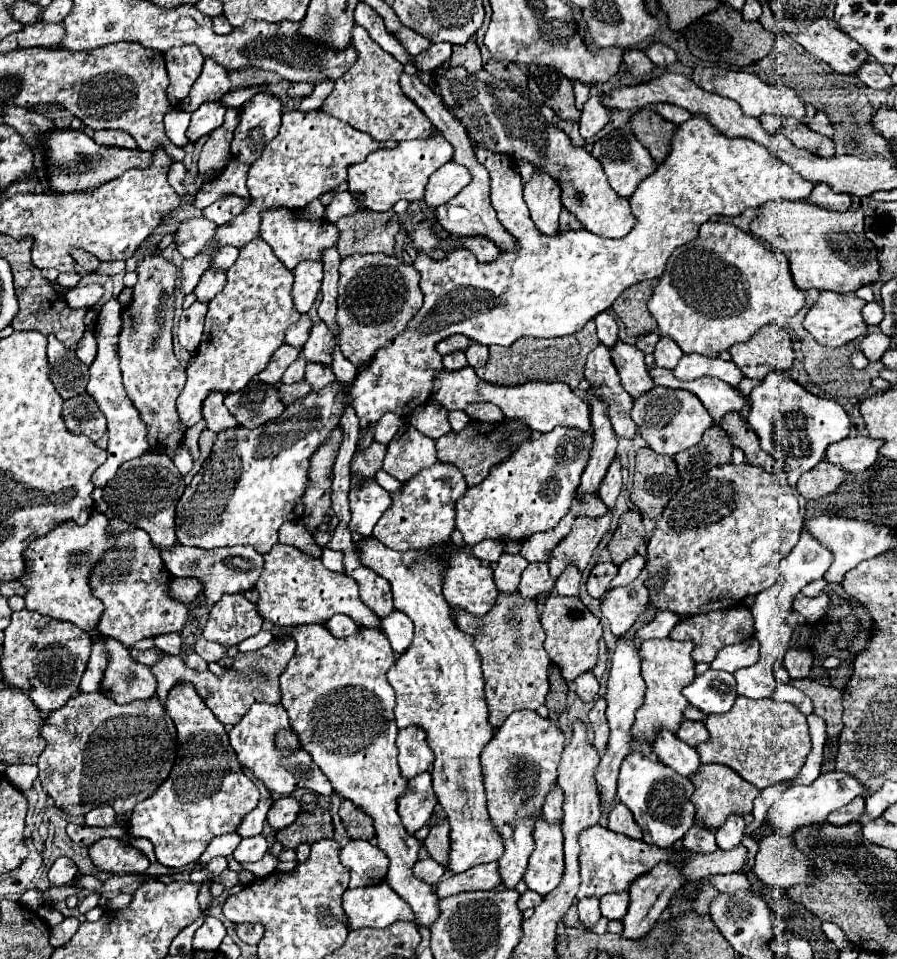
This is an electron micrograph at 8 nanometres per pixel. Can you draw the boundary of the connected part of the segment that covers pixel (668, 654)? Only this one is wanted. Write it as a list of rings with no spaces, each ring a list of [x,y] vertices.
[[[649,639],[643,641],[643,667],[641,675],[647,683],[645,703],[637,711],[637,719],[631,727],[633,739],[643,739],[647,745],[655,743],[659,731],[667,729],[673,735],[679,731],[679,723],[683,721],[683,711],[689,707],[687,699],[683,699],[683,687],[695,679],[695,663],[691,659],[691,641],[673,641],[673,639]]]

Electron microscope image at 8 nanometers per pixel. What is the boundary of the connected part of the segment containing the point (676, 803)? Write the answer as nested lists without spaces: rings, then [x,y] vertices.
[[[631,751],[621,765],[619,781],[617,781],[617,795],[619,801],[625,803],[635,821],[643,829],[643,841],[657,845],[661,849],[671,849],[683,835],[693,827],[695,821],[695,805],[691,801],[693,783],[671,771],[661,761],[651,761],[641,751]]]

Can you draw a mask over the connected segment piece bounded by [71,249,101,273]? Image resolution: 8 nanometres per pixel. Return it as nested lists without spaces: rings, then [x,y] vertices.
[[[75,249],[71,255],[73,255],[73,259],[75,259],[87,273],[95,273],[97,267],[101,265],[99,259],[95,259],[91,253],[87,253],[87,251],[83,251],[83,249]]]

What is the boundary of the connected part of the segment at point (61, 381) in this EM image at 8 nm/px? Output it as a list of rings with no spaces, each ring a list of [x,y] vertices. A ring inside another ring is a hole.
[[[49,335],[47,357],[51,367],[51,381],[63,399],[71,399],[75,395],[85,393],[85,385],[89,381],[89,367],[83,365],[73,349],[63,347],[55,335]]]

